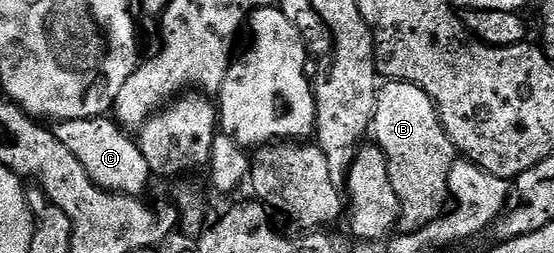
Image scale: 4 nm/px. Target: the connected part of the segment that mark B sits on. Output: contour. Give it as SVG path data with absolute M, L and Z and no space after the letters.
M403 80L383 83L374 107L372 140L386 156L390 185L398 199L401 231L416 232L443 215L456 149L438 118L434 100L420 86Z

